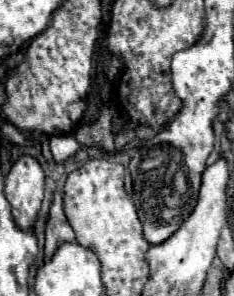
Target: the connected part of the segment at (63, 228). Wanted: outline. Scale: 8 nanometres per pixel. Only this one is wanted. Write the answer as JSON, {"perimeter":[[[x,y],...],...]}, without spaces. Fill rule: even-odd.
{"perimeter":[[[55,192],[53,198],[53,206],[47,218],[47,232],[45,232],[45,260],[49,260],[55,250],[65,244],[65,242],[73,242],[75,240],[75,232],[69,226],[65,212],[63,212],[63,196],[59,192]]]}

